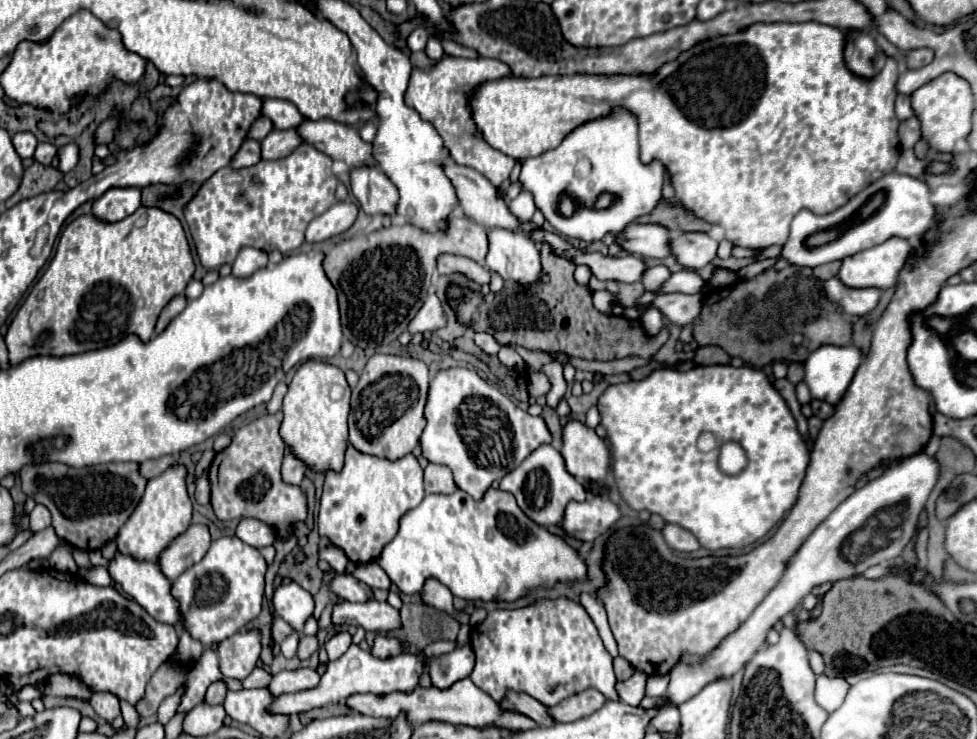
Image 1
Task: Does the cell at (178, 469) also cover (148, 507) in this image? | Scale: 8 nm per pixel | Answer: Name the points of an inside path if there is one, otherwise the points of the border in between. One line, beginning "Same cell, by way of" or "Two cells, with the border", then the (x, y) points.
Same cell, by way of (149, 495)

